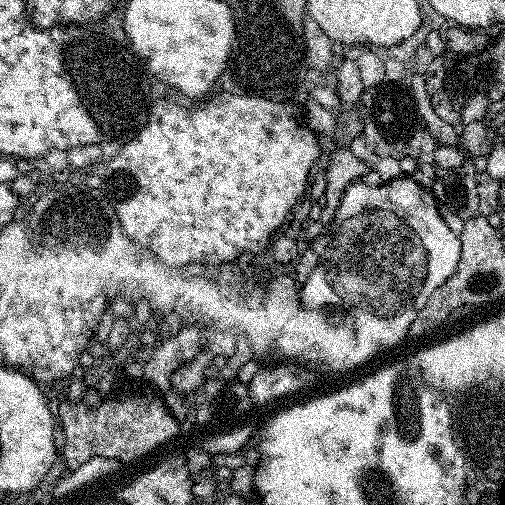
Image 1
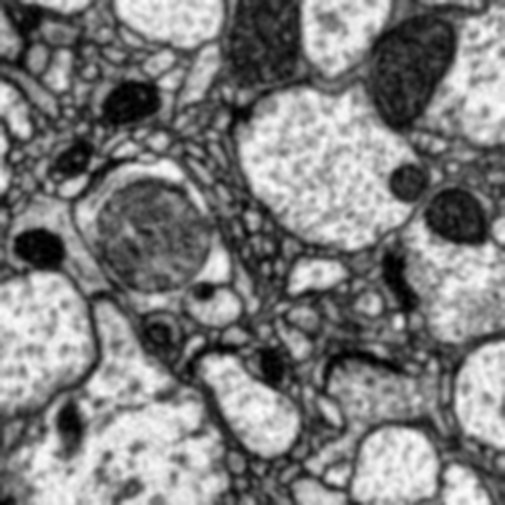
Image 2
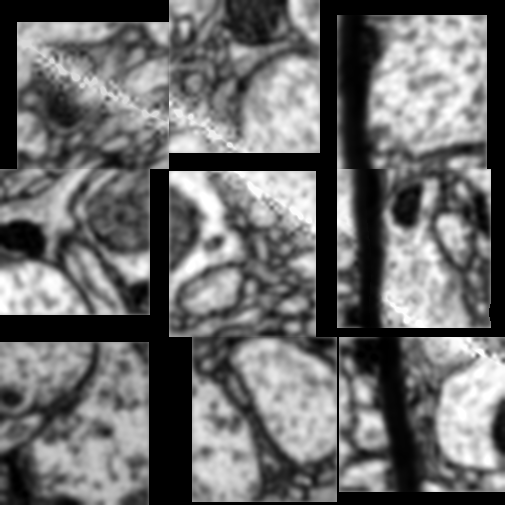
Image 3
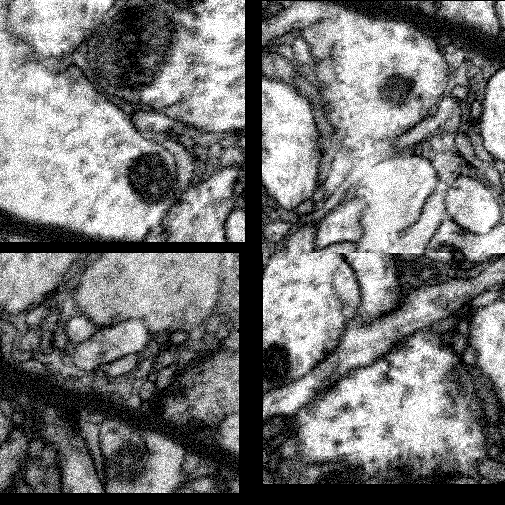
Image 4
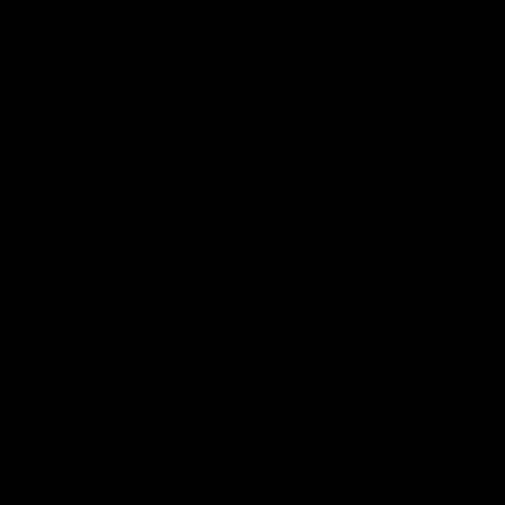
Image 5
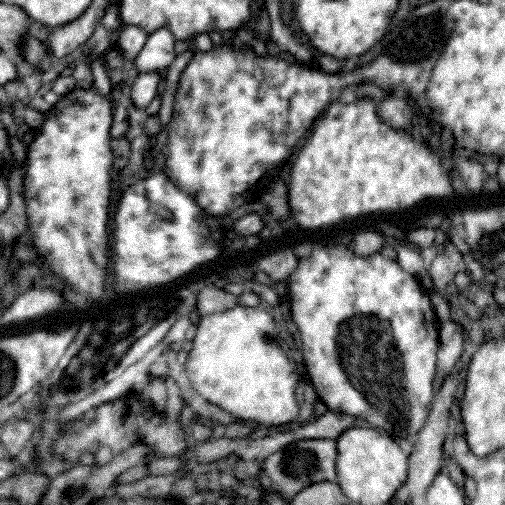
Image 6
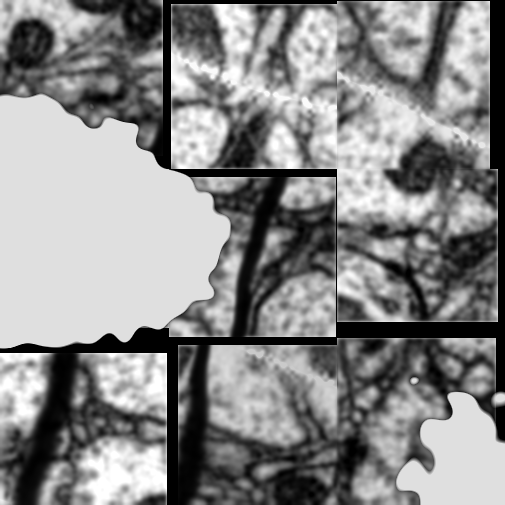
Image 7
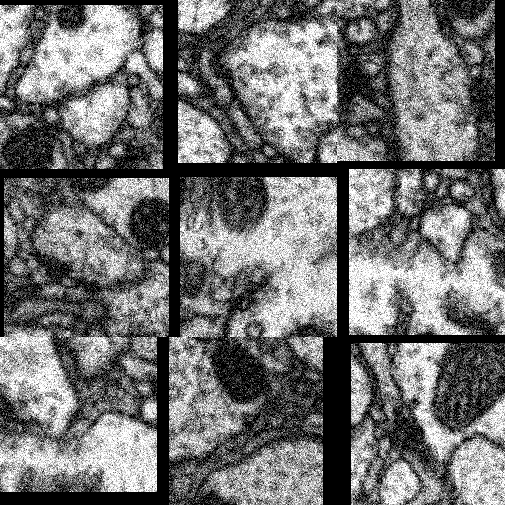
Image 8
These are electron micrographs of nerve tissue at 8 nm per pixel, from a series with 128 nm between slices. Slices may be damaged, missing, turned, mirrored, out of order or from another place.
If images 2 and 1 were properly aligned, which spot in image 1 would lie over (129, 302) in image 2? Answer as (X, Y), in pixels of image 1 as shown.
(402, 327)

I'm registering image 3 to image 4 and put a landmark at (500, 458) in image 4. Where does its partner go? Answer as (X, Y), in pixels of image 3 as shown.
(264, 478)

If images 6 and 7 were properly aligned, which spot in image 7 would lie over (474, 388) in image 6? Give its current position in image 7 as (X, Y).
(292, 39)

